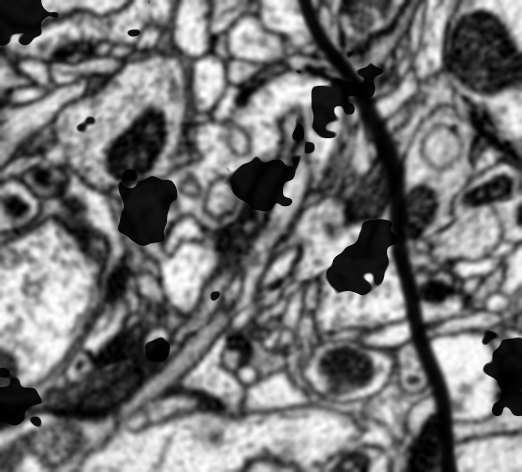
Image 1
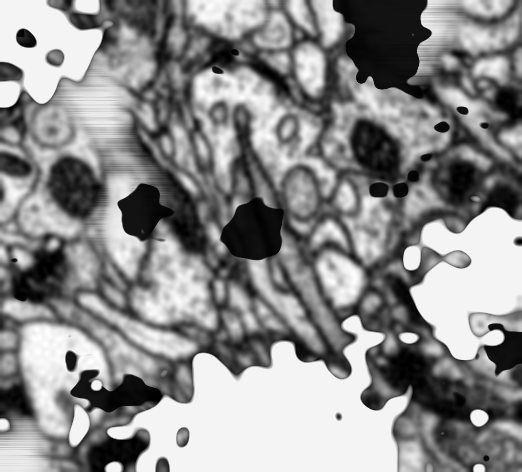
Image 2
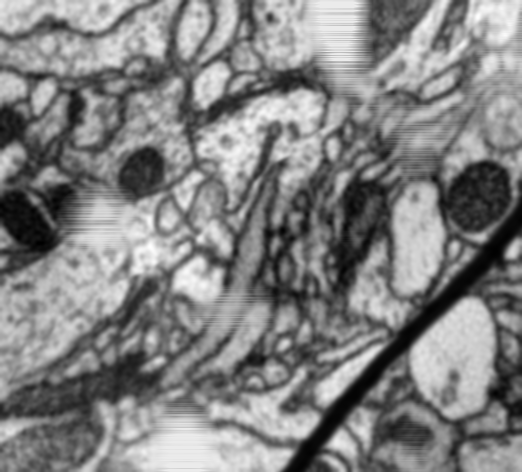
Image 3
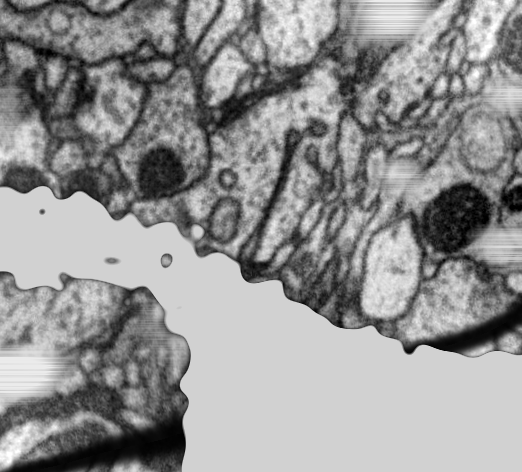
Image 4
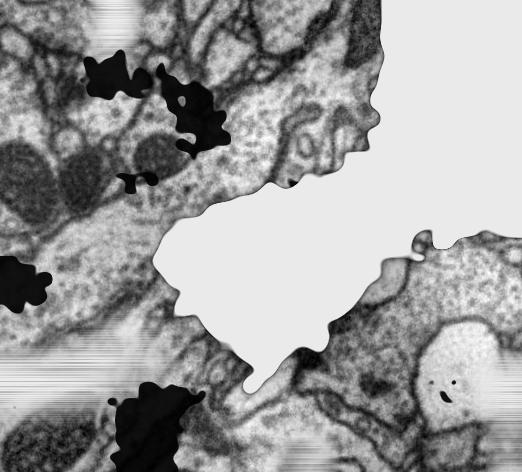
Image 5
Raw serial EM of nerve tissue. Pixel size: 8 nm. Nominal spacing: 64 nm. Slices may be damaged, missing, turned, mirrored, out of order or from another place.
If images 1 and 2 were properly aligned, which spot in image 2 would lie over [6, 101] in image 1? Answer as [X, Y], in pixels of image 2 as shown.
[508, 103]

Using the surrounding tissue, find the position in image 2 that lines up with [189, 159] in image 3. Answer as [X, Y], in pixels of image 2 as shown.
[322, 143]

